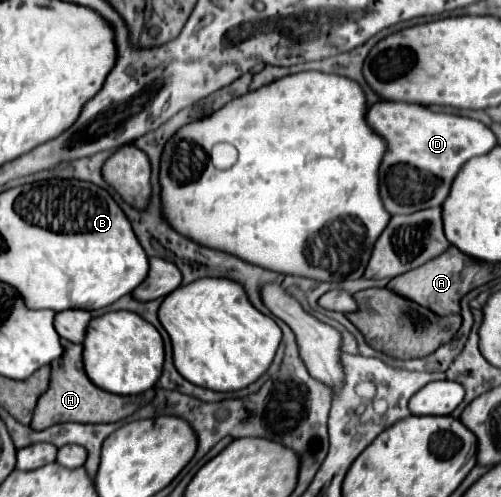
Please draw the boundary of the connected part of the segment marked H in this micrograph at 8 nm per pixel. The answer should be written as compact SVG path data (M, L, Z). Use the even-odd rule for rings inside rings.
M63 340L63 350L65 350L63 356L59 360L51 362L49 390L43 394L43 398L39 398L33 420L31 420L31 426L35 430L45 430L45 428L49 428L53 424L61 424L61 422L81 422L81 424L119 422L153 400L153 396L155 396L153 390L139 394L139 398L137 398L137 396L119 396L119 394L111 394L111 392L97 388L83 370L83 346Z

